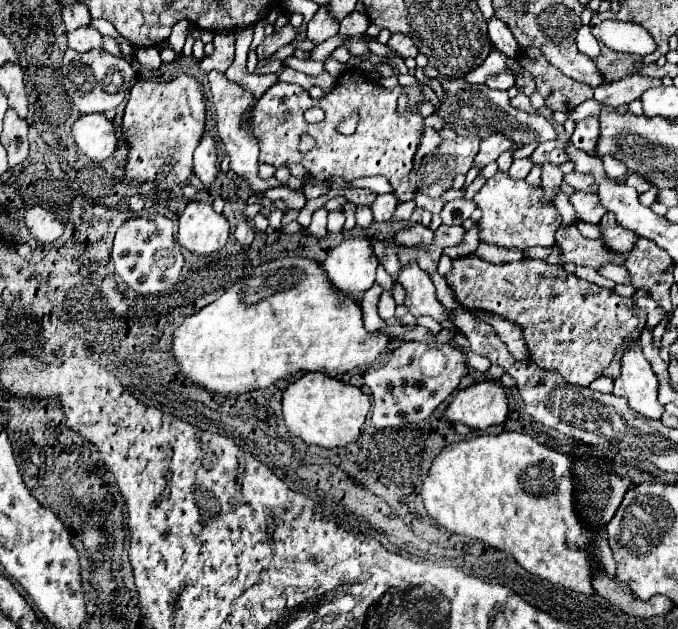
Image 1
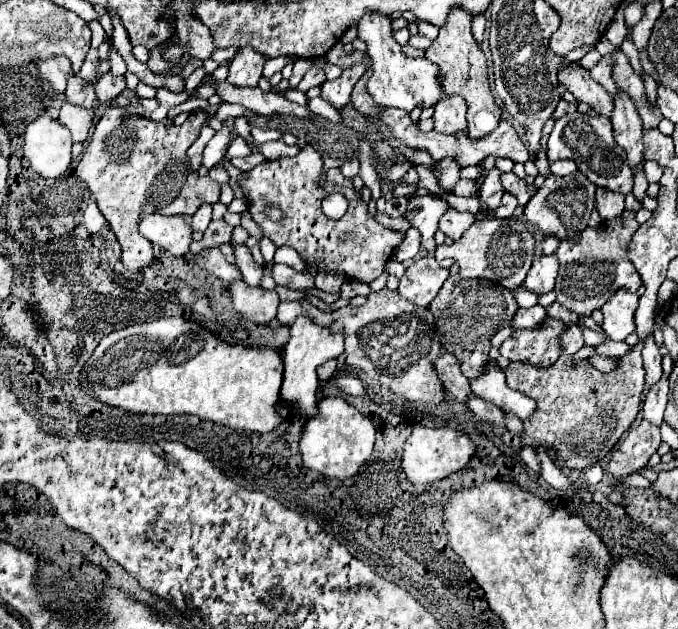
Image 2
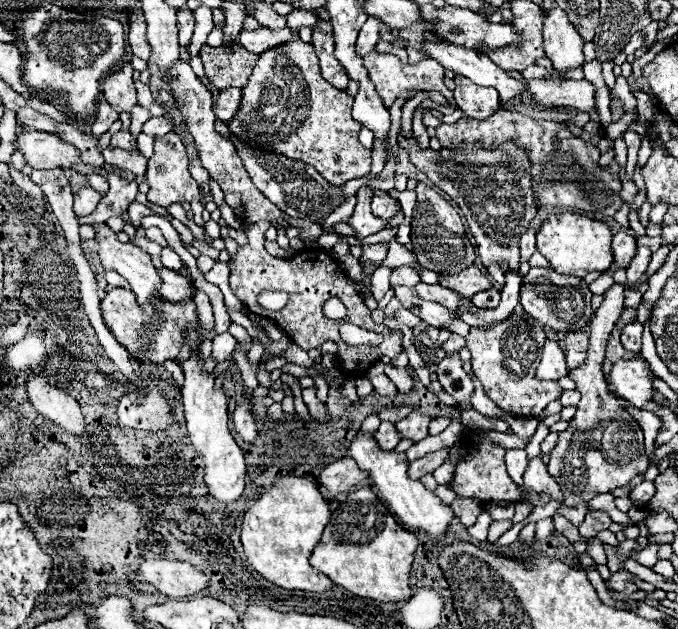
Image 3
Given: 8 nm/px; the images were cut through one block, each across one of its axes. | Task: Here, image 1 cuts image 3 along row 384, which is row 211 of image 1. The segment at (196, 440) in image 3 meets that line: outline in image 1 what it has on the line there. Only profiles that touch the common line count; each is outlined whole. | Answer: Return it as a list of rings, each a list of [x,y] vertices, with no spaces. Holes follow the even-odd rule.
[[[188,202],[178,222],[178,242],[194,254],[208,256],[228,240],[228,220],[206,202]]]

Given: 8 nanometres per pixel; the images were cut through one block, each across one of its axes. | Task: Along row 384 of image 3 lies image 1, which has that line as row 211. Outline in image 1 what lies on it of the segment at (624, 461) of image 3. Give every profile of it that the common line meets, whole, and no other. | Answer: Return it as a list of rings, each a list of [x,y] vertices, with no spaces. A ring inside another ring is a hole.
[[[574,192],[574,194],[570,194],[570,202],[576,210],[578,220],[582,220],[582,222],[598,224],[600,218],[606,214],[606,210],[604,210],[604,206],[600,206],[600,200],[596,194]]]

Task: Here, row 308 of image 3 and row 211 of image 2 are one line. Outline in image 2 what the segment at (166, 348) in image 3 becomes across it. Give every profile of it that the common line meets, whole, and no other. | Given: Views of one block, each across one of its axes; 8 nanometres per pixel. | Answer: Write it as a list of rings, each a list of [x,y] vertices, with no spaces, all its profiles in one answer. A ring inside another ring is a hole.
[[[108,108],[74,168],[74,174],[84,180],[96,196],[100,212],[122,246],[122,264],[130,272],[140,272],[154,262],[152,242],[138,232],[140,216],[154,212],[192,216],[202,204],[218,202],[220,184],[212,178],[200,178],[186,156],[186,150],[198,138],[206,118],[206,110],[196,110],[182,126],[168,128],[164,122],[126,114],[124,108]]]

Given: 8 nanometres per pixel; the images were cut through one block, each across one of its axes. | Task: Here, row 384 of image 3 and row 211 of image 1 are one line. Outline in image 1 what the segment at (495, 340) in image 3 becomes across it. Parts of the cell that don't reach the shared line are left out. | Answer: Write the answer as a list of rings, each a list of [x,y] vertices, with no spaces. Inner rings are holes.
[[[496,172],[474,196],[474,202],[482,210],[480,236],[484,242],[520,250],[532,246],[554,246],[554,232],[558,230],[562,216],[554,206],[544,206],[540,202],[540,188],[526,184],[526,180],[510,178],[508,172]]]

